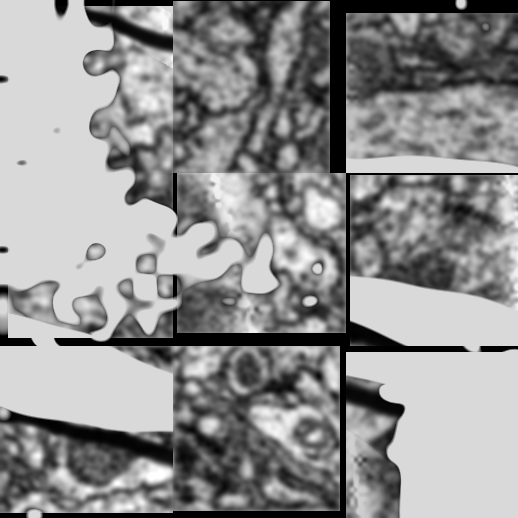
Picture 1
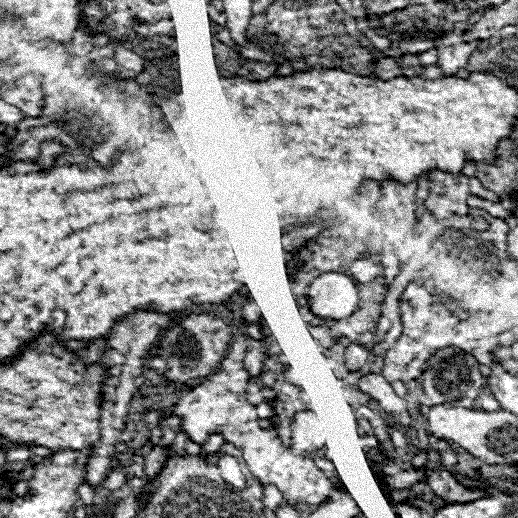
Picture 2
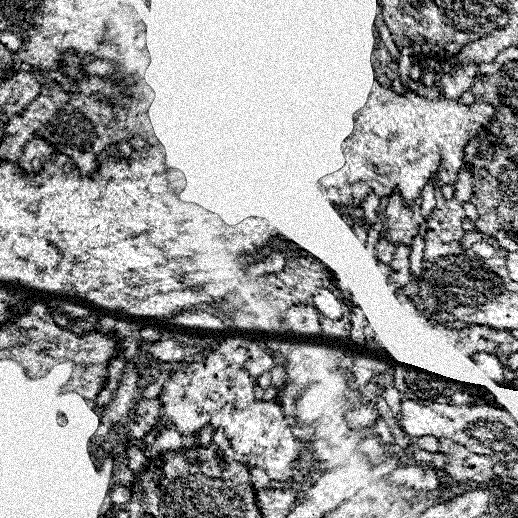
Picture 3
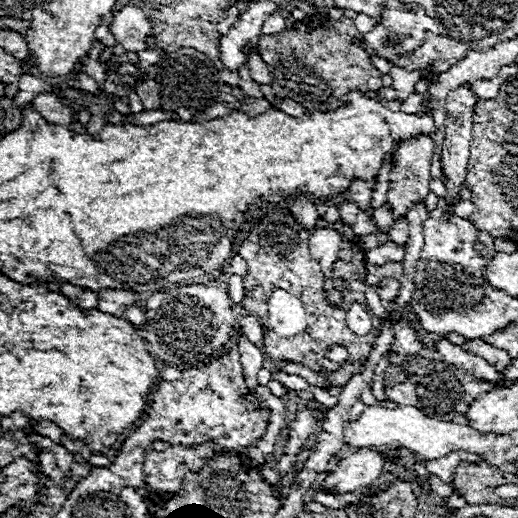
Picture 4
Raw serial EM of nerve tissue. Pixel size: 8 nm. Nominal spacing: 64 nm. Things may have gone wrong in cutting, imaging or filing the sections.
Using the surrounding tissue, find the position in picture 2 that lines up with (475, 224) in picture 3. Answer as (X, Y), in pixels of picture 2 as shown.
(476, 192)

